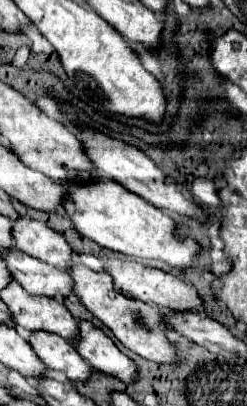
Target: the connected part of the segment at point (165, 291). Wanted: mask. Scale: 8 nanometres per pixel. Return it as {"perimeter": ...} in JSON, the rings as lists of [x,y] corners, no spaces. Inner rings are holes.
{"perimeter":[[[105,260],[105,262],[109,266],[107,272],[115,280],[115,290],[119,290],[121,294],[127,294],[129,298],[139,298],[143,302],[157,304],[171,312],[201,312],[205,306],[205,302],[199,296],[199,292],[195,290],[195,286],[185,284],[181,278],[177,278],[173,274],[167,274],[157,268],[147,268],[133,260]]]}

